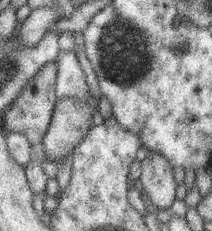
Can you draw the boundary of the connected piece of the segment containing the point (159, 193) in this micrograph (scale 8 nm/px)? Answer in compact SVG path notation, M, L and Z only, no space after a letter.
M158 153L141 162L141 187L151 209L169 209L175 201L176 183L173 167Z

